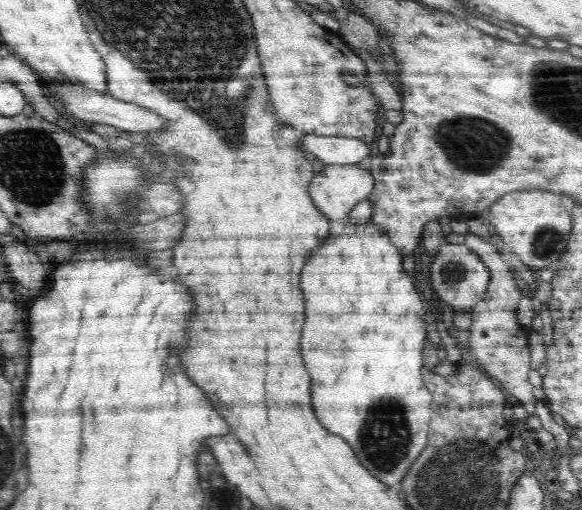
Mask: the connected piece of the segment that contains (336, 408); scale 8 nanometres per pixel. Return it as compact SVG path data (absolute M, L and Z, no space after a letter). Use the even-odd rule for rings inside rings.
M371 222L365 224L365 226L359 226L359 228L347 226L341 236L331 236L327 240L327 244L321 246L309 258L309 262L307 262L307 266L303 268L303 274L301 274L301 288L303 288L303 294L307 298L307 302L305 302L307 320L305 320L303 334L301 334L303 360L305 360L305 366L311 374L311 378L313 378L313 384L319 386L319 390L313 390L313 410L317 410L317 418L321 418L321 422L325 422L325 428L331 434L341 434L341 438L345 438L353 446L353 452L357 454L359 463L363 467L367 470L373 470L373 474L377 478L381 478L381 482L385 482L387 486L395 486L403 480L403 476L411 469L411 466L415 463L415 458L419 456L419 452L427 446L433 400L432 393L427 390L421 378L421 368L423 368L421 352L423 352L425 334L427 334L427 326L423 322L423 304L421 304L421 298L419 298L415 286L411 284L411 280L403 272L403 260L401 260L397 248L391 246L389 238L385 234L381 234L381 230L377 230L377 226L373 226Z

